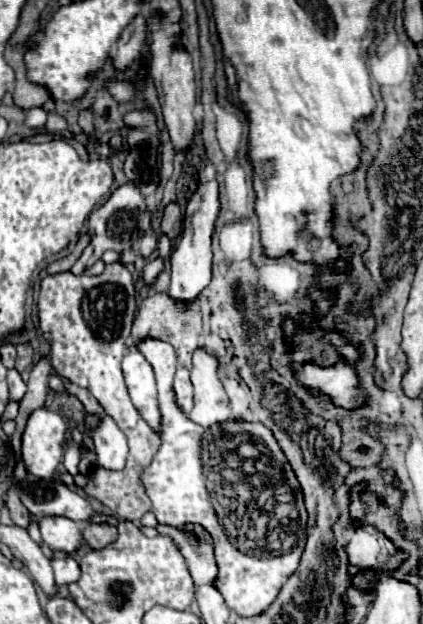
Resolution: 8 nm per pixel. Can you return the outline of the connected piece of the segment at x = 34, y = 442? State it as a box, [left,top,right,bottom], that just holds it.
[22,408,68,478]

